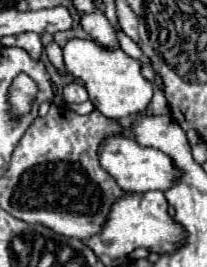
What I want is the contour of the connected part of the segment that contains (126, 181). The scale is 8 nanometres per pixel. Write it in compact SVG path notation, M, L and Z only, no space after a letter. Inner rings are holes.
M125 135L105 137L97 153L99 153L101 167L117 181L117 185L123 191L137 191L137 193L145 193L151 189L165 191L173 185L175 177L179 179L179 171L173 167L171 159L165 153L161 153L159 149L151 149L151 147L143 149L131 137L125 137Z

